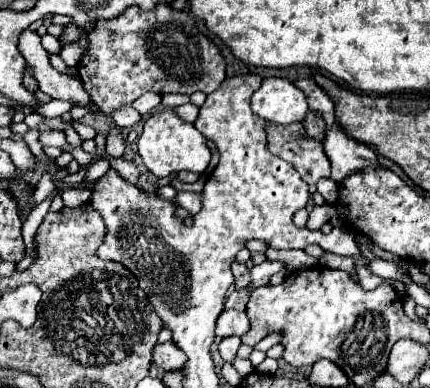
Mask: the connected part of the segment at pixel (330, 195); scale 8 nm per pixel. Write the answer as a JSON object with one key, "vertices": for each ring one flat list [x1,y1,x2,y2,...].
{"vertices":[[330,178,320,179,317,183,316,191,320,193,329,204,335,204,338,200,338,183]]}

